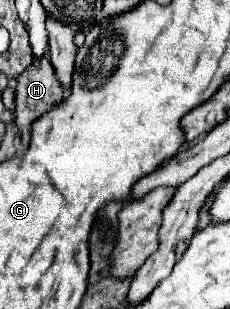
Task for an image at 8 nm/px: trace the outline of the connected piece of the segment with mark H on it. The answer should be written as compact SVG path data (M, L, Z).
M40 57L30 67L26 67L20 75L16 75L16 125L22 135L22 143L30 143L30 125L34 119L38 119L44 111L48 111L54 103L58 103L64 97L64 87L56 79L56 71L48 57Z

